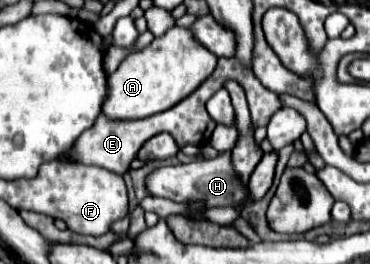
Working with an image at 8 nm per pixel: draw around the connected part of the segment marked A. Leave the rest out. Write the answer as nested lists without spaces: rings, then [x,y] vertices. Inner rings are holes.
[[[174,27],[166,35],[154,39],[142,51],[130,53],[120,67],[108,75],[110,95],[102,111],[110,119],[144,119],[162,113],[196,91],[212,75],[216,61],[218,57],[198,43],[190,29]]]

